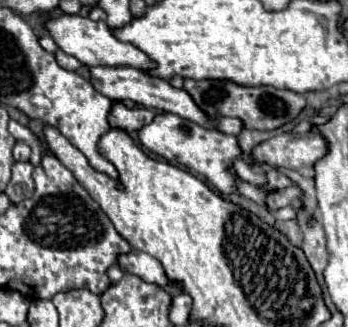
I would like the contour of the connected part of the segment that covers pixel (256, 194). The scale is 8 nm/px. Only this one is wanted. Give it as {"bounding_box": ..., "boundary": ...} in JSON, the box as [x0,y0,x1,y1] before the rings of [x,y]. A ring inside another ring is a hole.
{"bounding_box":[236,178,267,207],"boundary":[[[240,178],[236,180],[236,185],[240,194],[265,207],[265,197],[267,195],[267,191],[253,186]]]}

